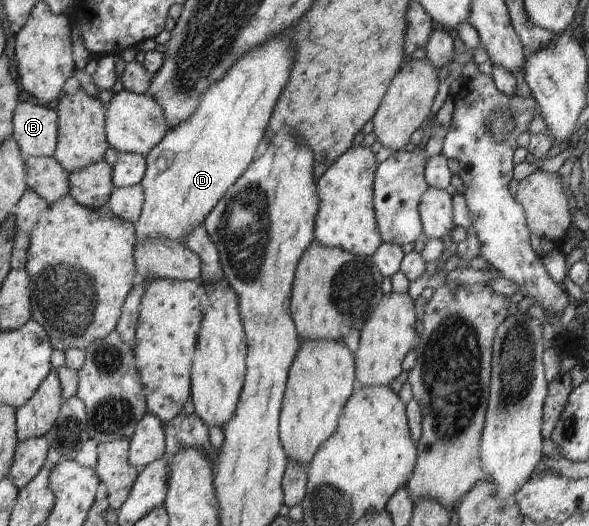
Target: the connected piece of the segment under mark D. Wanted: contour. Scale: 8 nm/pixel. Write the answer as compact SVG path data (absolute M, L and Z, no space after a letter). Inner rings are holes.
M288 34L277 35L262 46L242 55L238 62L224 75L220 82L208 87L201 96L196 112L170 129L164 138L145 156L146 170L140 186L143 188L144 204L135 224L136 243L152 237L183 244L183 236L196 225L202 225L216 203L228 192L228 188L246 172L254 158L254 151L273 113L274 104L282 88L290 78L292 50L288 46Z

